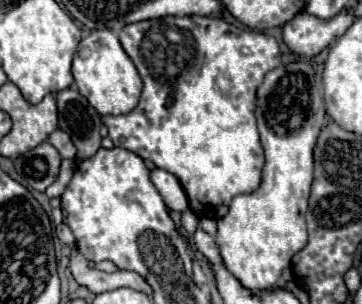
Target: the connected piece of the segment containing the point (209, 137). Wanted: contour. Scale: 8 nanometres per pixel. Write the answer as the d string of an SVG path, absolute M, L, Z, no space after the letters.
M166 16L128 24L120 32L120 44L138 68L144 90L138 106L124 116L104 116L108 136L114 146L126 148L152 160L158 168L174 174L190 202L190 210L200 218L222 218L230 200L238 194L254 192L262 182L264 150L256 130L256 90L264 76L282 64L278 42L272 36L228 24L206 16Z

